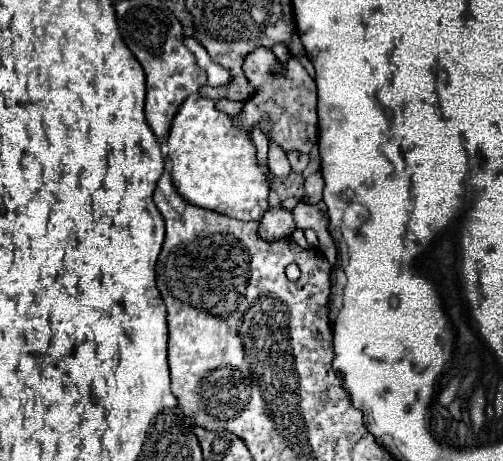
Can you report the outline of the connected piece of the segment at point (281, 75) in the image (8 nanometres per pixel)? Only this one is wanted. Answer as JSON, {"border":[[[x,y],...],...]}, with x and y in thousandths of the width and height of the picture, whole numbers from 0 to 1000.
{"border":[[[511,104],[503,117],[491,121],[483,152],[491,174],[499,174],[499,182],[507,187],[507,204],[487,221],[483,243],[463,260],[487,282],[499,282],[499,273],[511,269],[535,295],[535,304],[551,308],[559,321],[567,321],[567,330],[586,321],[590,330],[614,334],[634,299],[630,187],[610,152],[598,143],[598,134],[590,126],[575,126],[567,156],[539,108]]]}

